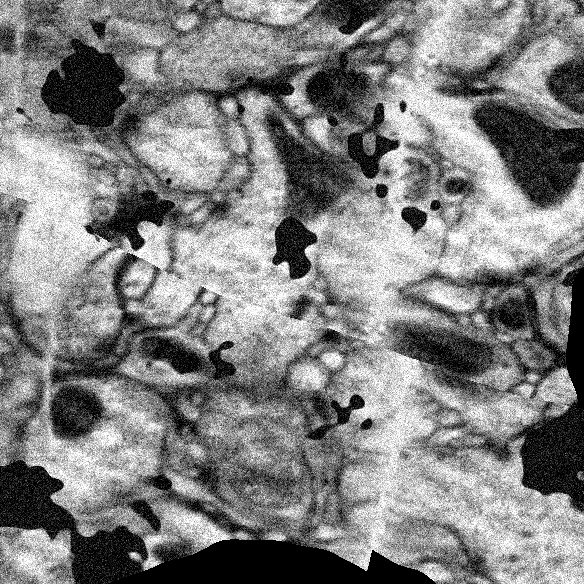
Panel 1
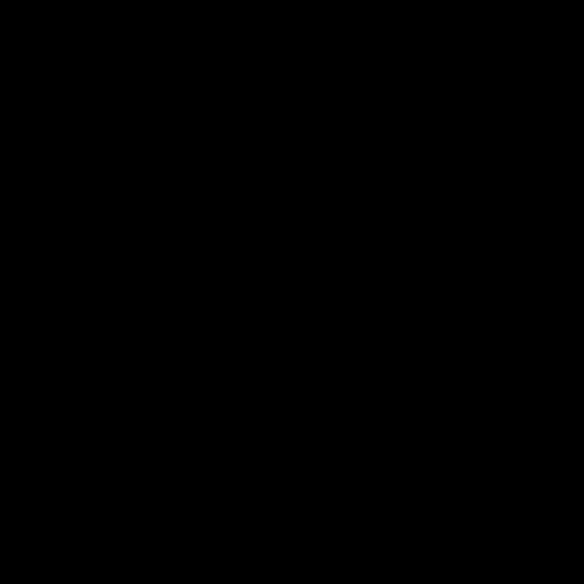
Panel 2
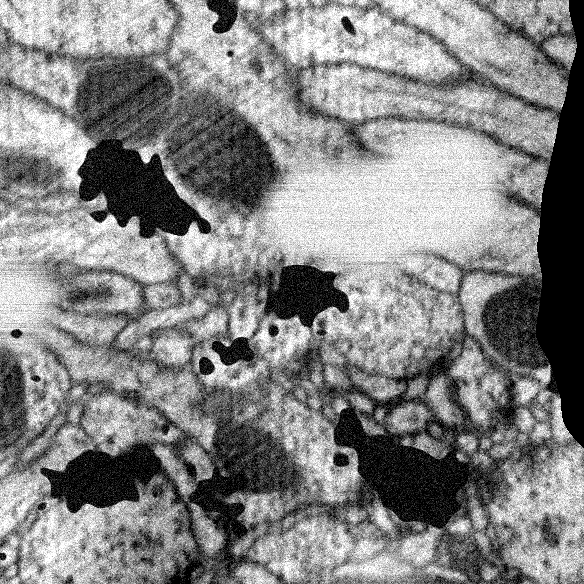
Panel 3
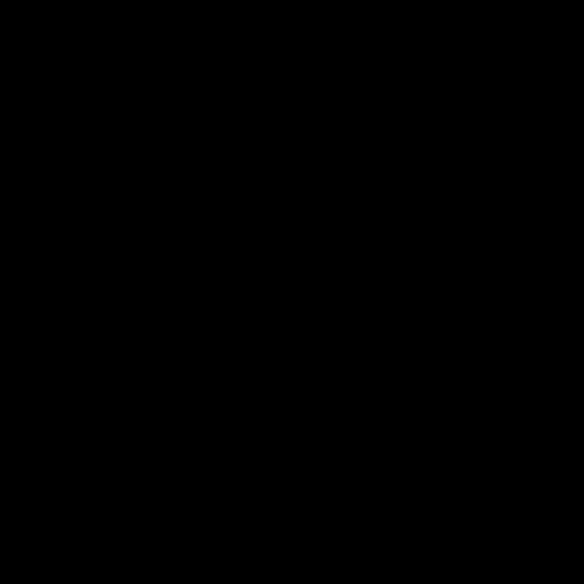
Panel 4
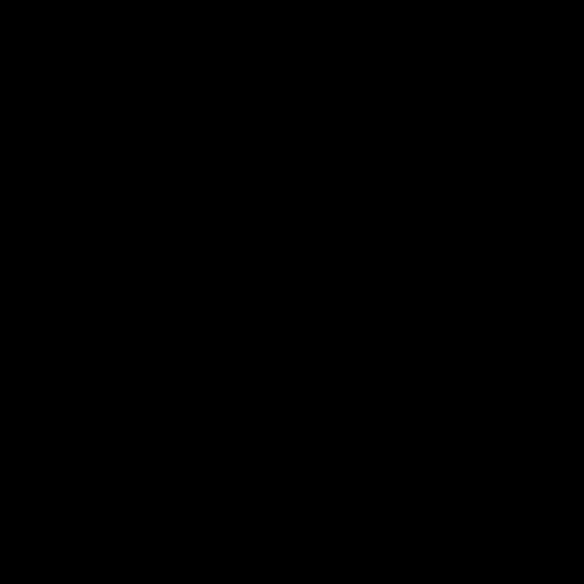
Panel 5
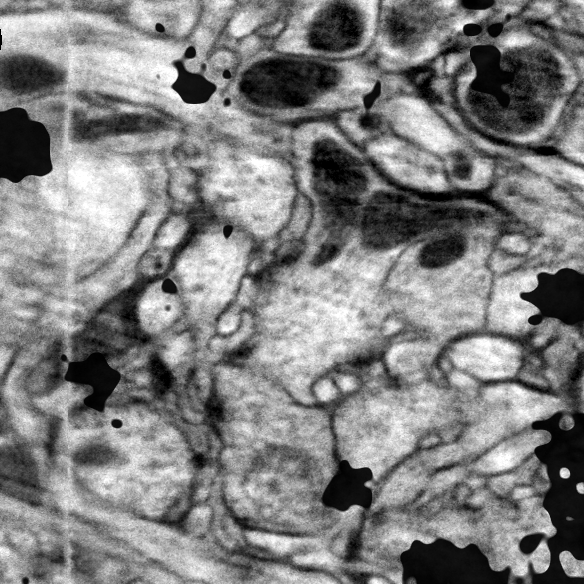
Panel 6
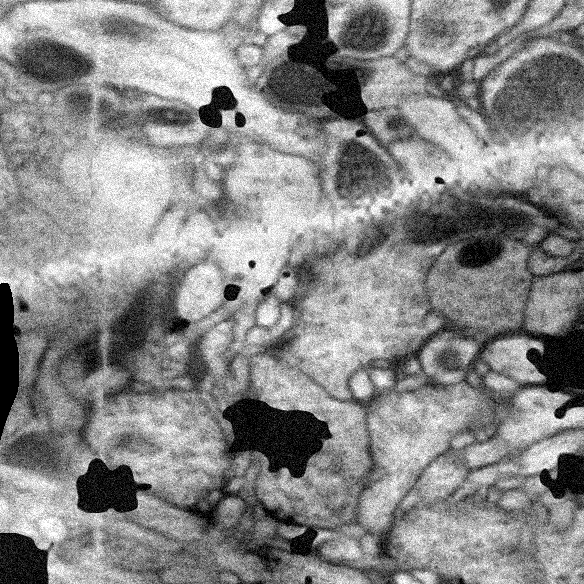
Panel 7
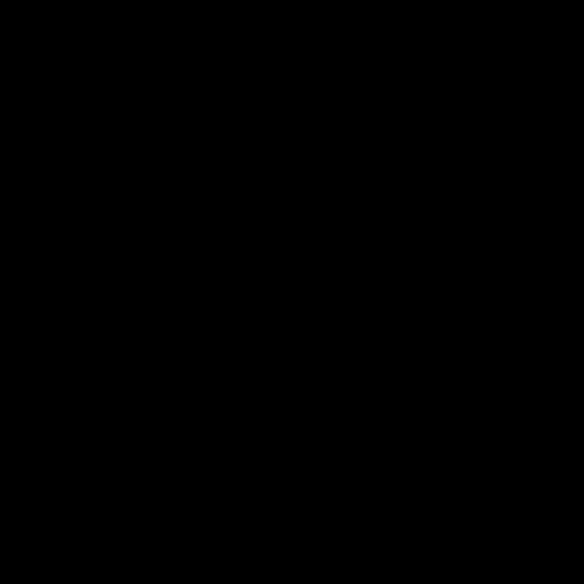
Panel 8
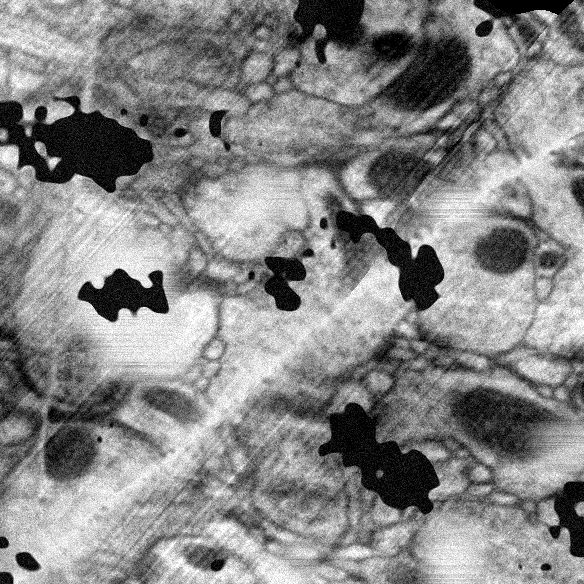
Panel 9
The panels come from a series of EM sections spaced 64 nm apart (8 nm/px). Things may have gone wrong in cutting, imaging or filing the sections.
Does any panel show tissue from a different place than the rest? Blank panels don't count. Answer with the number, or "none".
3

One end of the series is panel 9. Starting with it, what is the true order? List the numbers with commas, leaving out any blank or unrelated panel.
9, 1, 6, 7

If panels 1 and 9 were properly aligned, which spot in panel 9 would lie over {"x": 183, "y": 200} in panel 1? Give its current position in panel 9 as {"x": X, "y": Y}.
{"x": 236, "y": 268}

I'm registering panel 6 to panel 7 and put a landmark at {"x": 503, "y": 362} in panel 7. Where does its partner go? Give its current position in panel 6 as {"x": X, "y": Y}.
{"x": 466, "y": 361}

